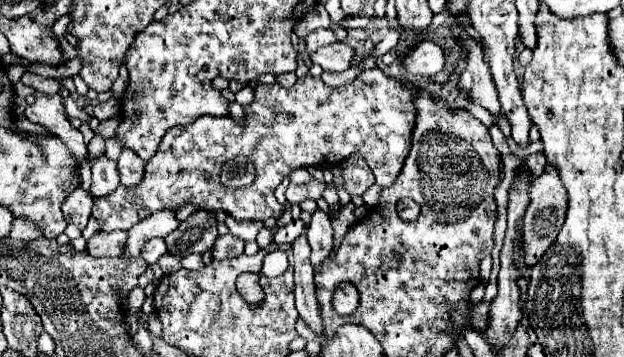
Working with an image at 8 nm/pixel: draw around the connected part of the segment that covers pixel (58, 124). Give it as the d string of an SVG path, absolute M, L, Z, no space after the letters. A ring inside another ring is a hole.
M60 95L38 97L36 103L24 109L24 117L62 139L62 143L76 155L76 159L79 159L80 186L83 183L91 186L91 165L86 160L86 145L82 141L82 133L74 129L66 119L62 97Z

